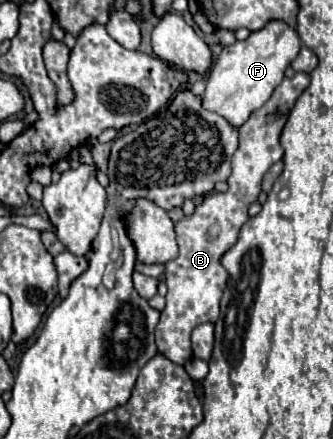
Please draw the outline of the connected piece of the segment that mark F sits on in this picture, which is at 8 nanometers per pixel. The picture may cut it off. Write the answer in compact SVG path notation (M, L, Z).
M269 22L263 30L251 32L243 42L225 46L211 66L211 76L203 94L205 110L221 114L231 126L241 126L255 108L261 108L269 94L281 84L285 68L299 54L301 40L297 32L283 22Z

